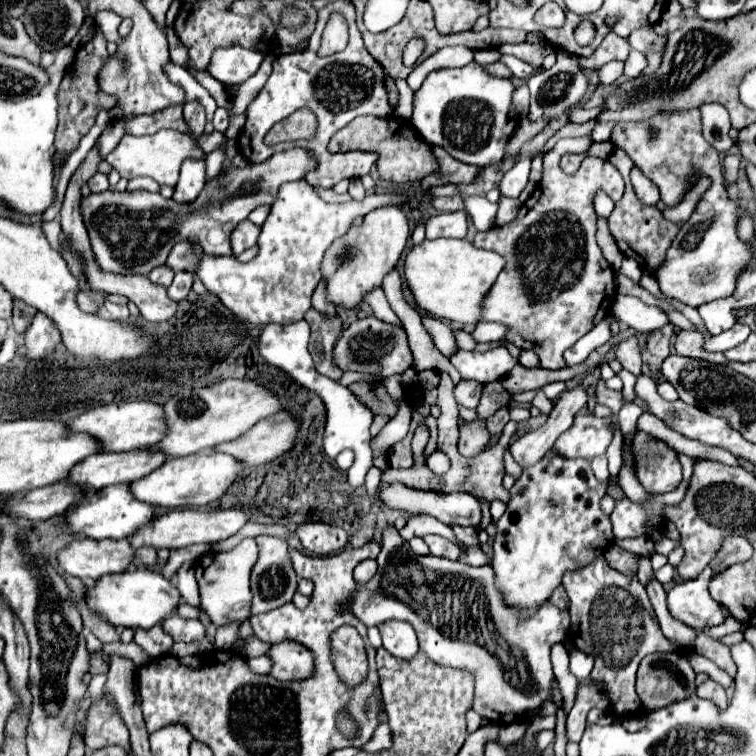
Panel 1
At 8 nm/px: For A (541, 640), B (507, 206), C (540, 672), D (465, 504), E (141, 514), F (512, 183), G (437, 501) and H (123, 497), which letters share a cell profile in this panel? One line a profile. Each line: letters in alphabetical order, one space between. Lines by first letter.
A C
B
D G
E H
F

